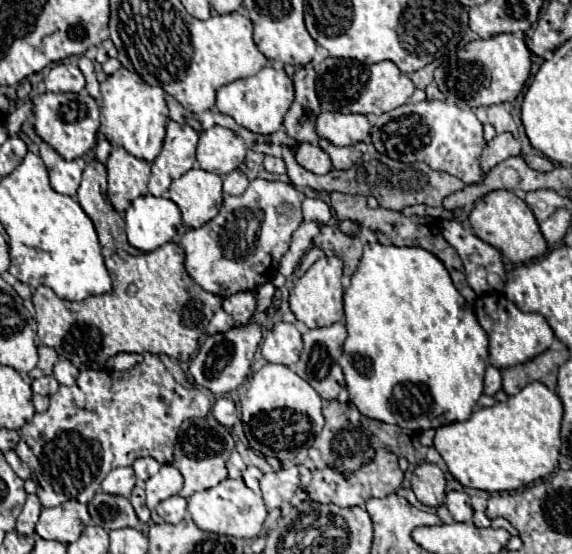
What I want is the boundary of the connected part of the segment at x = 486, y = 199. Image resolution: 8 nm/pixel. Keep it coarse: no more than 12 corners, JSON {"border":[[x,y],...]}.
{"border":[[493,190],[469,214],[477,238],[515,264],[547,242],[511,190]]}

